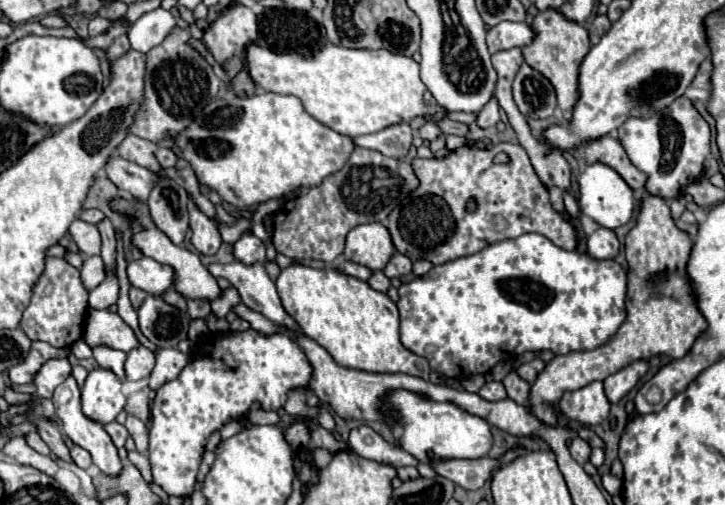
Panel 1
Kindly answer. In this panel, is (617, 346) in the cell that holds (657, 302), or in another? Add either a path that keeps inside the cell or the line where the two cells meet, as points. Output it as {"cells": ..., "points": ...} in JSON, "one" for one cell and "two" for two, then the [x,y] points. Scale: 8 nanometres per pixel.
{"cells":"one","points":[[629,349]]}

